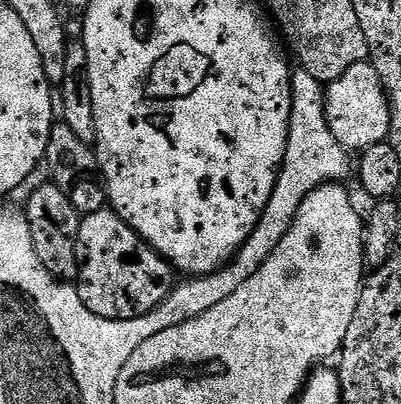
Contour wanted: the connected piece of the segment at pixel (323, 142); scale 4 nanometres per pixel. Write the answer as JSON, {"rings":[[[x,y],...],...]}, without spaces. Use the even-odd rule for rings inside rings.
{"rings":[[[302,67],[296,68],[291,75],[291,130],[287,136],[287,153],[283,156],[283,167],[280,169],[279,177],[275,181],[273,195],[269,199],[257,227],[249,235],[246,243],[240,247],[238,253],[223,268],[216,269],[215,272],[208,273],[205,277],[193,277],[184,280],[184,285],[179,286],[178,284],[156,309],[143,316],[145,325],[153,327],[160,333],[169,327],[177,327],[189,319],[197,319],[197,315],[209,311],[209,307],[217,307],[217,303],[221,303],[221,299],[233,295],[233,291],[237,291],[237,287],[241,287],[241,283],[249,280],[270,259],[271,254],[278,249],[283,241],[285,231],[289,231],[289,227],[293,223],[303,200],[315,189],[320,189],[322,185],[339,183],[344,180],[343,176],[347,173],[347,157],[349,157],[348,150],[344,149],[342,143],[335,138],[327,122],[327,102],[324,86],[316,77],[309,75],[309,71],[305,71]]]}

